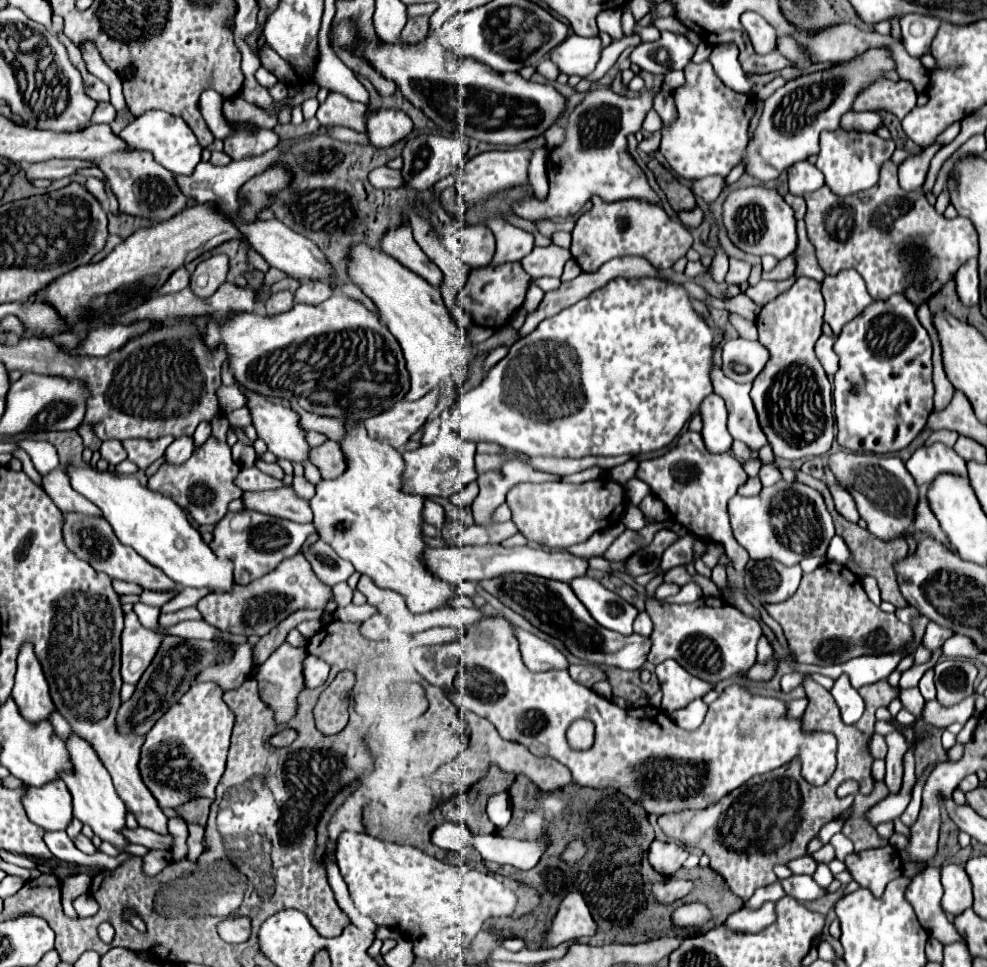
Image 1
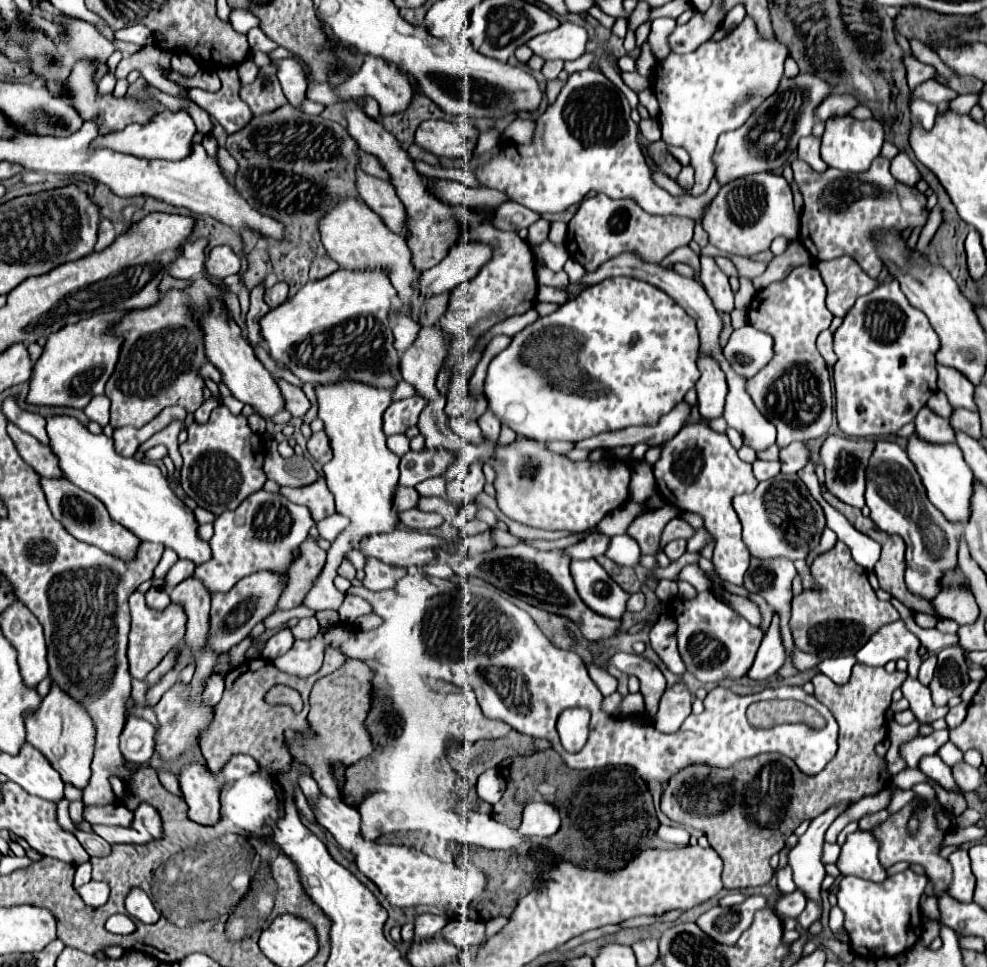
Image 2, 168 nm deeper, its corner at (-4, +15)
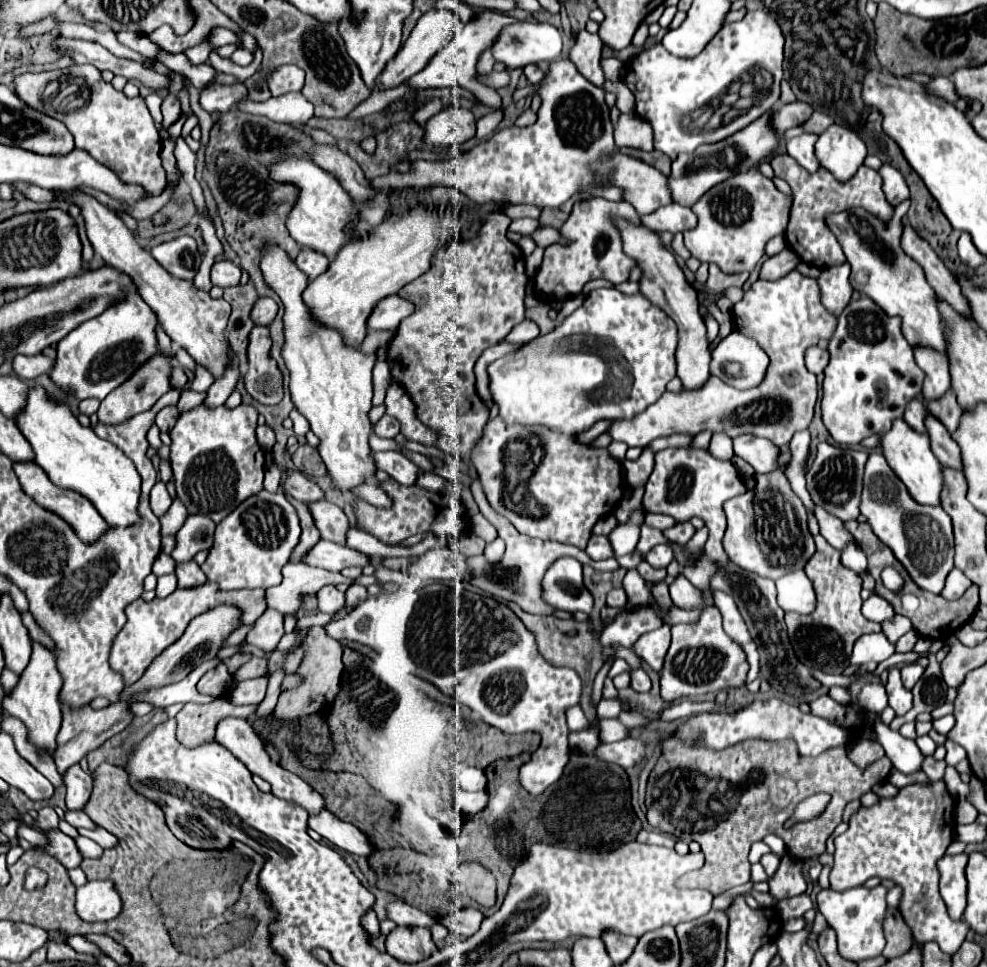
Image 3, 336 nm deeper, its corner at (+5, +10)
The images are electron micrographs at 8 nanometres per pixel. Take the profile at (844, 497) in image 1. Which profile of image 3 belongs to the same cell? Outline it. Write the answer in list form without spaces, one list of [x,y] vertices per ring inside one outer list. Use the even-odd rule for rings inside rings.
[[[821,442],[817,446],[817,456],[807,472],[807,490],[813,502],[821,504],[841,520],[855,520],[859,516],[859,498],[861,498],[863,468],[865,468],[867,456],[869,456],[867,450],[839,448],[839,446]]]

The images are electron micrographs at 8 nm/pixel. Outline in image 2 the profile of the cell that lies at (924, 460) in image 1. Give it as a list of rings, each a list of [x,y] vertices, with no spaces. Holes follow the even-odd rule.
[[[928,407],[920,409],[920,413],[914,419],[916,433],[924,441],[930,443],[954,443],[954,429],[950,427],[950,421],[932,413]]]

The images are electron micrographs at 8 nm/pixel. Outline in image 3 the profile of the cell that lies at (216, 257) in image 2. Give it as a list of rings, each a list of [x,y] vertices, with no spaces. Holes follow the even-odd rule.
[[[221,260],[221,262],[215,262],[211,266],[211,282],[213,282],[213,286],[227,288],[227,286],[239,284],[239,280],[241,280],[241,270],[233,262]]]

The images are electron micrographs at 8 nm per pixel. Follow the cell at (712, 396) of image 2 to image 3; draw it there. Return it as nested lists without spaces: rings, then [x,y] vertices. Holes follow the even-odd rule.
[[[619,222],[619,230],[623,234],[623,242],[625,242],[625,250],[627,254],[631,254],[637,262],[639,262],[639,268],[643,268],[643,278],[641,278],[641,292],[645,294],[645,298],[649,298],[655,306],[659,306],[665,314],[669,314],[677,328],[679,328],[679,350],[677,350],[677,376],[681,378],[683,382],[683,388],[685,390],[699,390],[707,380],[709,380],[709,364],[711,364],[711,348],[709,348],[709,342],[707,342],[707,328],[705,328],[705,322],[699,314],[699,300],[697,300],[697,290],[685,280],[683,276],[683,270],[679,268],[675,256],[671,250],[663,248],[661,242],[659,242],[659,236],[653,232],[653,230],[647,230],[645,226],[631,226],[627,222]]]

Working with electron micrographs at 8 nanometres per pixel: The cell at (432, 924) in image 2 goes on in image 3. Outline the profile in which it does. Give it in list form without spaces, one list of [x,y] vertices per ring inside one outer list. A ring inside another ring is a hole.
[[[391,902],[387,906],[387,914],[397,926],[403,928],[431,928],[435,924],[435,920],[427,912],[421,912],[405,902]]]

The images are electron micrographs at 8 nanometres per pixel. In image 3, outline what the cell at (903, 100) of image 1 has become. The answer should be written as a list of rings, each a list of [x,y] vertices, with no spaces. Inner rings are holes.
[[[933,76],[931,82],[925,84],[925,88],[935,98],[945,98],[951,104],[957,100],[957,94],[955,94],[955,88],[951,86],[951,80],[945,76]]]

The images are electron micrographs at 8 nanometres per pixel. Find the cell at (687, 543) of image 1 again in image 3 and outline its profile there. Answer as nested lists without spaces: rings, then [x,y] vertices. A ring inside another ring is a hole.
[[[667,544],[655,546],[655,548],[645,556],[645,560],[647,560],[653,568],[667,568],[673,558],[675,558],[675,552],[673,552],[673,548],[667,546]]]

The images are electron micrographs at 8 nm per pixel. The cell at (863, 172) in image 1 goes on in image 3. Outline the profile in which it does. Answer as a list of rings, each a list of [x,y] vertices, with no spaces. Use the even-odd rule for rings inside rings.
[[[839,124],[829,126],[815,144],[815,156],[837,180],[849,180],[867,156],[865,142]]]

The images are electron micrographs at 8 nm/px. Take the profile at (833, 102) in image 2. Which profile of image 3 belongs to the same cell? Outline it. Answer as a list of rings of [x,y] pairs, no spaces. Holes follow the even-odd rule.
[[[791,102],[791,104],[779,104],[775,110],[775,130],[779,130],[779,134],[783,134],[785,130],[793,128],[793,126],[801,126],[805,124],[811,114],[815,110],[811,106],[807,106],[807,102]]]

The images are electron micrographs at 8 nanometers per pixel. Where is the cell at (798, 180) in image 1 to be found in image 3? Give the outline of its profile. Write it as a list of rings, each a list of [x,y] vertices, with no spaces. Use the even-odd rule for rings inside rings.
[[[801,134],[797,138],[791,138],[787,142],[787,154],[791,158],[797,160],[797,164],[801,164],[807,172],[817,172],[819,170],[819,162],[813,154],[813,146],[817,142],[817,136],[815,134]]]

